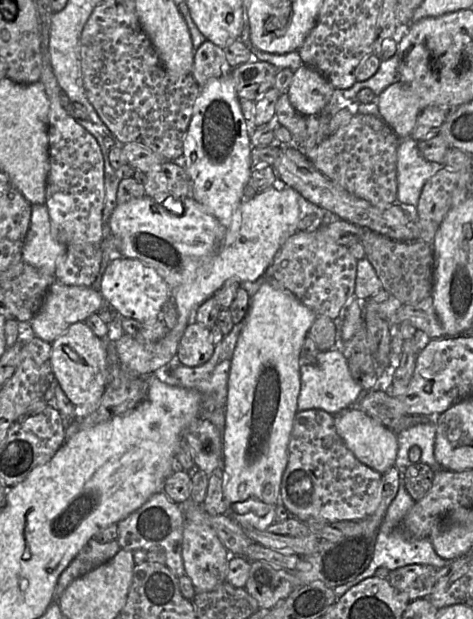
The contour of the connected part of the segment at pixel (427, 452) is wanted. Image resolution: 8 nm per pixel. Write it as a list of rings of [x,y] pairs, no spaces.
[[[430,417],[430,421],[416,424],[397,434],[398,450],[394,466],[399,471],[400,482],[401,477],[404,479],[407,468],[414,464],[408,456],[409,450],[413,446],[421,448],[422,455],[419,462],[430,466],[434,472],[441,469],[434,456],[435,436],[435,417]]]

